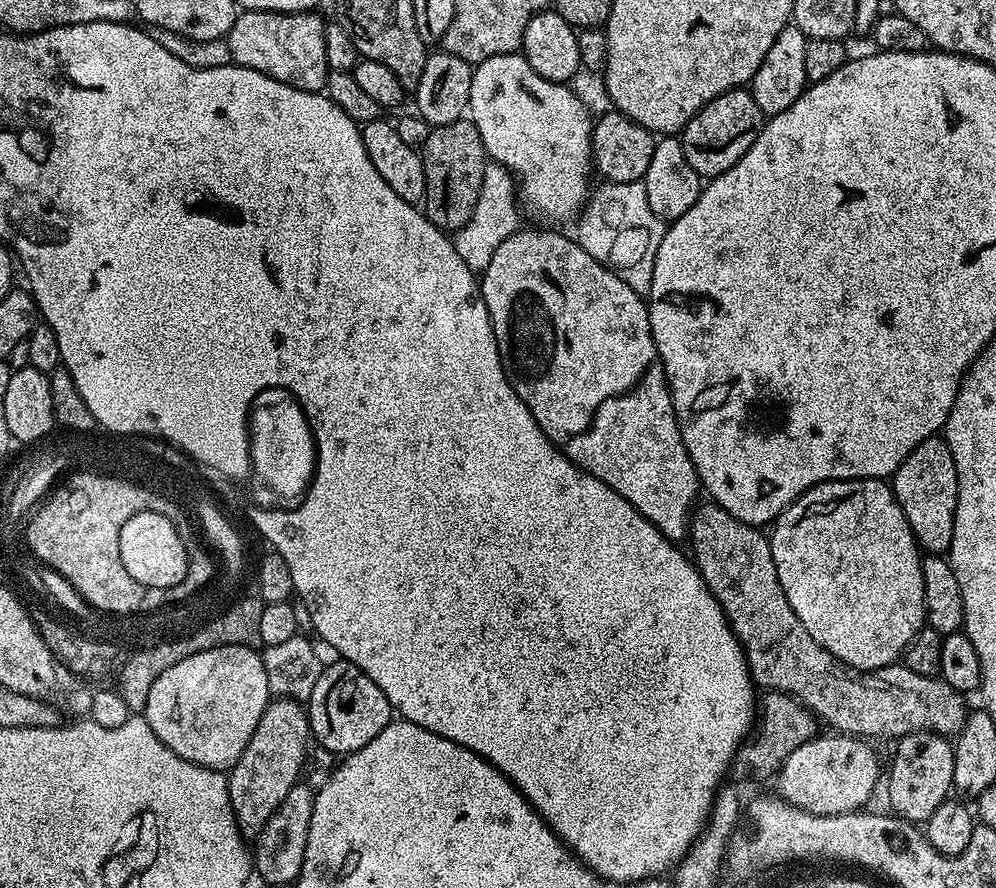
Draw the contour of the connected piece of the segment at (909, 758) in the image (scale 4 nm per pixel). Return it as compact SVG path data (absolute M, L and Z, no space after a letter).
M911 732L895 741L896 753L892 756L892 769L887 769L888 804L901 820L926 822L938 806L949 799L954 778L953 745L949 737L936 732Z

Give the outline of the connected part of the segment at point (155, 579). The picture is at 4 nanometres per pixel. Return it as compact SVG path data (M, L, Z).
M134 514L134 518L130 518L126 526L122 526L120 549L126 574L130 574L130 578L134 578L145 589L178 586L178 582L182 582L187 576L187 556L182 539L178 538L178 530L170 522L170 518L162 514Z

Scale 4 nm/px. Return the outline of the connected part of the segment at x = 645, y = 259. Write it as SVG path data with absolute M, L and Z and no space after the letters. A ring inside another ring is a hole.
M643 180L618 182L617 184L601 183L601 188L591 193L588 203L579 213L580 225L574 231L576 243L590 254L603 268L609 268L630 290L639 296L647 297L650 282L654 278L654 258L658 258L658 246L666 231L665 221L650 210L646 199L646 186Z

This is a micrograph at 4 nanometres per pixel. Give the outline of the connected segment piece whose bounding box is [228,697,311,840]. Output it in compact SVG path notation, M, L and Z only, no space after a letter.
M288 697L269 701L242 758L228 774L231 808L245 839L252 840L259 835L261 828L286 798L290 788L299 781L310 741L308 713L299 701Z

